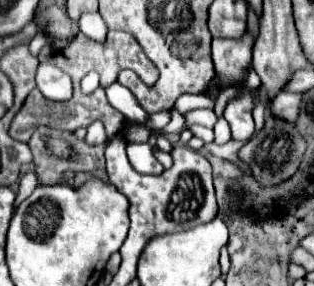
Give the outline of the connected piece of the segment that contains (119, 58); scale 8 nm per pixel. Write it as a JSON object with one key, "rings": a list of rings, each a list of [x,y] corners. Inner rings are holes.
{"rings":[[[110,31],[110,37],[104,41],[104,43],[96,43],[96,41],[90,41],[88,37],[74,37],[72,43],[64,49],[64,51],[58,51],[54,55],[54,63],[66,71],[70,77],[72,77],[72,83],[74,83],[74,89],[78,89],[80,85],[80,79],[88,73],[88,71],[96,71],[100,73],[100,83],[102,85],[110,85],[116,81],[118,73],[122,69],[134,69],[138,73],[138,77],[146,83],[146,85],[152,85],[156,79],[158,79],[158,69],[154,67],[154,63],[144,55],[142,47],[138,45],[138,41],[132,39],[130,33],[122,33],[122,31]]]}

